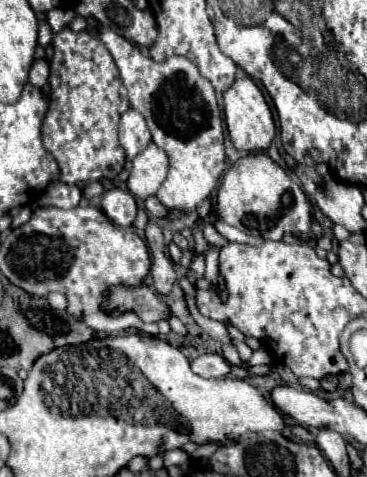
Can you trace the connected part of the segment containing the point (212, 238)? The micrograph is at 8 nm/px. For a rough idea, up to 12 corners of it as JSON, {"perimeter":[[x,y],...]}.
{"perimeter":[[210,222],[204,226],[206,242],[220,248],[226,244]]}

